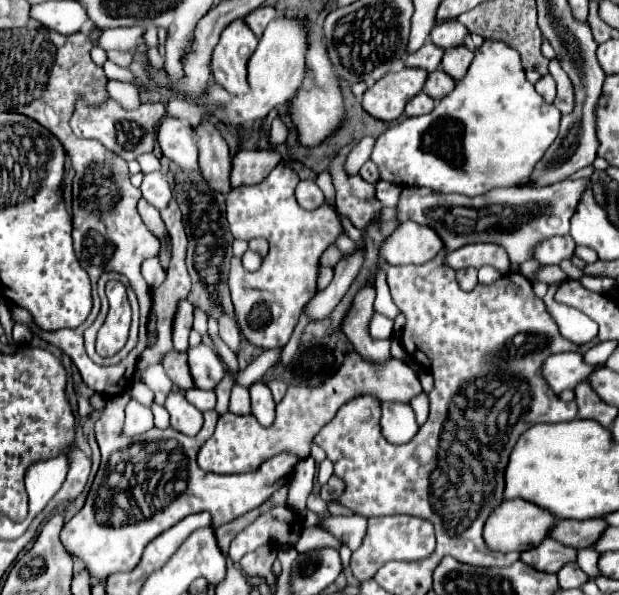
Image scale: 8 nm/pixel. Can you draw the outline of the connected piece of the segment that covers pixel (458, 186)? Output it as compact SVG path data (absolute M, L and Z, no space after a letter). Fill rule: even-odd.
M485 40L467 70L467 74L455 82L455 90L443 96L435 108L425 116L405 118L387 128L375 144L373 162L379 168L379 178L397 186L427 186L443 194L485 194L499 186L525 184L531 178L531 170L539 158L547 152L549 144L557 138L561 114L553 104L547 104L525 78L521 56L511 46L499 40Z

